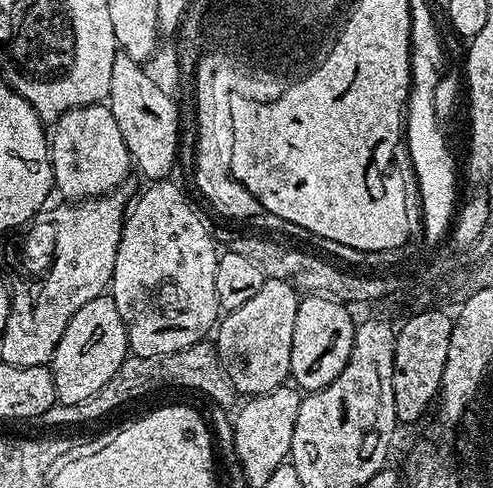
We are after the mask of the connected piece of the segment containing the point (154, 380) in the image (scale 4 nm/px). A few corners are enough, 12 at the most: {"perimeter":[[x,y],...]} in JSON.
{"perimeter":[[217,347],[127,355],[96,395],[55,402],[44,420],[86,424],[157,388],[191,388],[226,404]]}

